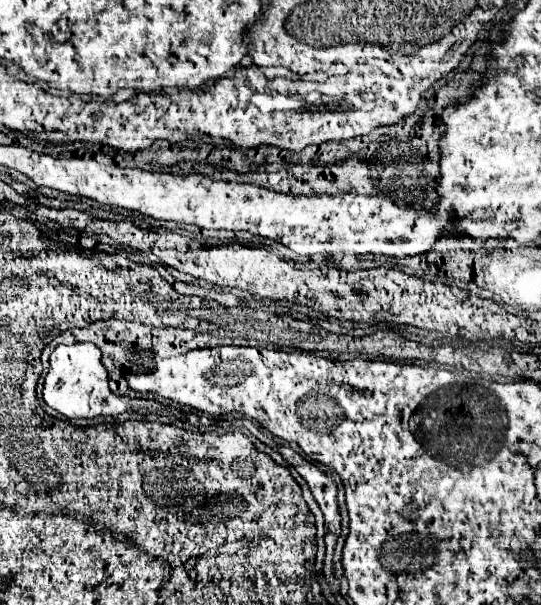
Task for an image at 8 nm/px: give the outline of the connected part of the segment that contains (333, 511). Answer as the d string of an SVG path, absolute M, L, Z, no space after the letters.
M245 419L243 426L266 446L277 450L286 462L303 476L303 480L307 482L313 498L317 500L317 504L325 516L325 526L329 532L329 534L325 534L325 546L327 546L327 554L331 554L335 548L335 540L341 534L341 516L339 516L339 508L337 508L337 486L335 486L335 482L299 453L289 447L278 446L260 429L257 429L251 420Z

